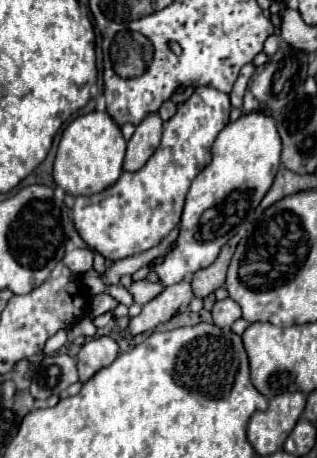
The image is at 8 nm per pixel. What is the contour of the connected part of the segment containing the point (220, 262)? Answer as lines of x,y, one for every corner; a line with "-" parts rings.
234,235
234,237
222,247
218,259
216,259
210,267
198,271
198,275
192,277
194,297
206,299
210,293
214,293
218,287
224,285
224,281
226,281
226,271
228,271
228,263
230,263
230,259
232,259
232,255
234,255
234,251
236,251
238,241
240,241
240,237

